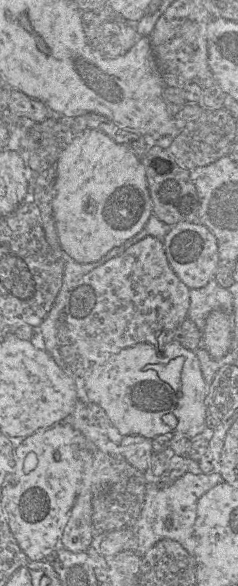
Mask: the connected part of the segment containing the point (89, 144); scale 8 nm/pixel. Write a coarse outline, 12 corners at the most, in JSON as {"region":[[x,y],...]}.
{"region":[[99,130],[56,163],[63,253],[98,262],[153,215],[141,159]]}

